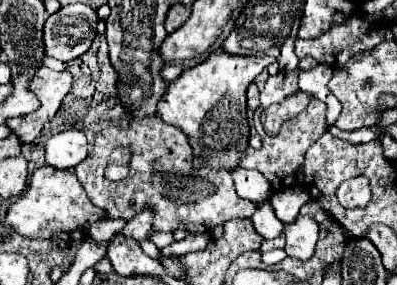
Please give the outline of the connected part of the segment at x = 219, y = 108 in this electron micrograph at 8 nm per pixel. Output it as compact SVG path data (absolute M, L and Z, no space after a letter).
M216 51L204 63L186 69L176 81L172 81L158 101L158 115L180 127L194 151L194 157L202 159L202 167L234 171L240 167L248 149L250 125L246 115L246 91L254 77L274 63L272 56L236 57L224 51Z

